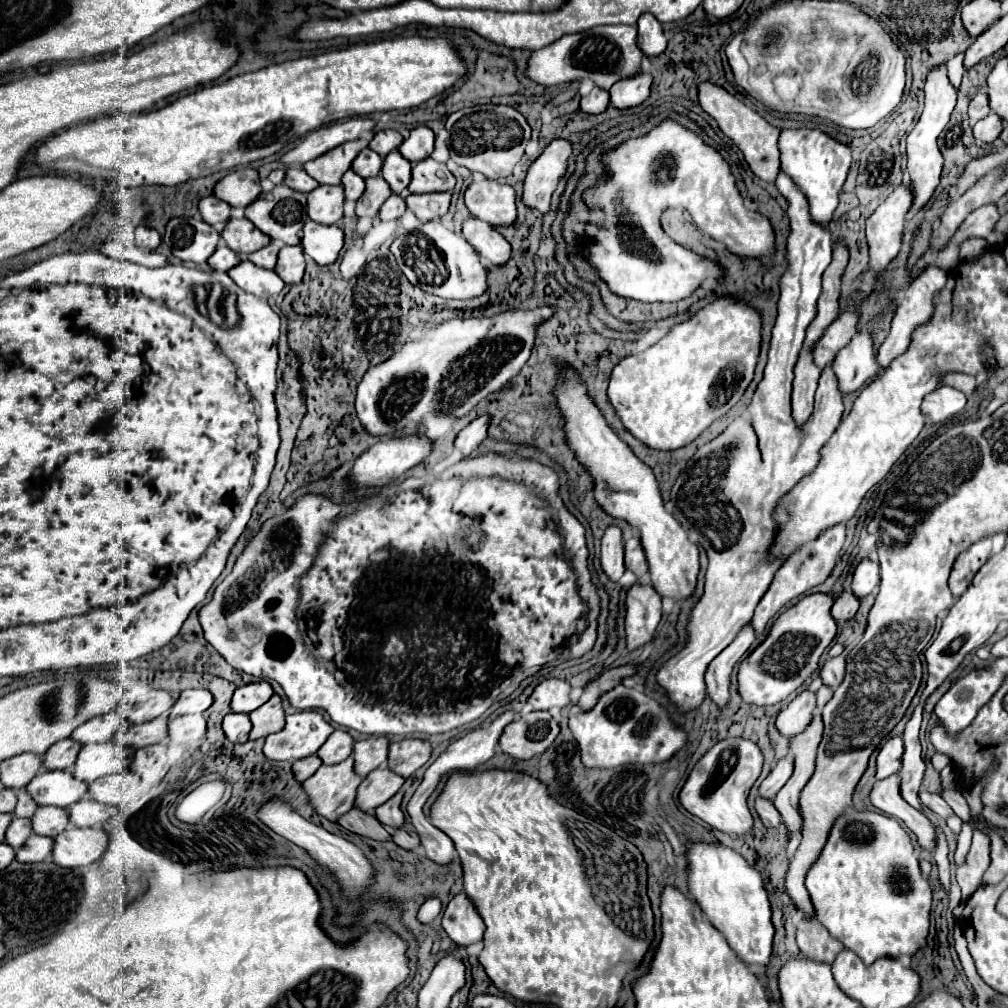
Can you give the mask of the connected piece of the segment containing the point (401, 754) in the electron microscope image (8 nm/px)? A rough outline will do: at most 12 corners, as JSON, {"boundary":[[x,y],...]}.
{"boundary":[[422,739],[390,745],[388,769],[410,777],[430,759]]}

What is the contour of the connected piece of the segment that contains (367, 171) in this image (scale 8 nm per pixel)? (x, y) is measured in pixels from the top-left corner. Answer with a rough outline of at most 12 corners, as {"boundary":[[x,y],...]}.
{"boundary":[[362,149],[352,161],[360,177],[376,177],[382,169],[382,157],[372,149]]}

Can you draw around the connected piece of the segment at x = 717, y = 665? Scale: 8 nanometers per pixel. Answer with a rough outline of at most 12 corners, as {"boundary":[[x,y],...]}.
{"boundary":[[752,627],[734,639],[706,671],[708,697],[730,703],[730,675],[754,643]]}

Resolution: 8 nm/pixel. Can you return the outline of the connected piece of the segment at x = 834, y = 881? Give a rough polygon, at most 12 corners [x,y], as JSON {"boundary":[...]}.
{"boundary":[[848,809],[806,873],[866,965],[926,945],[932,889],[892,817]]}

